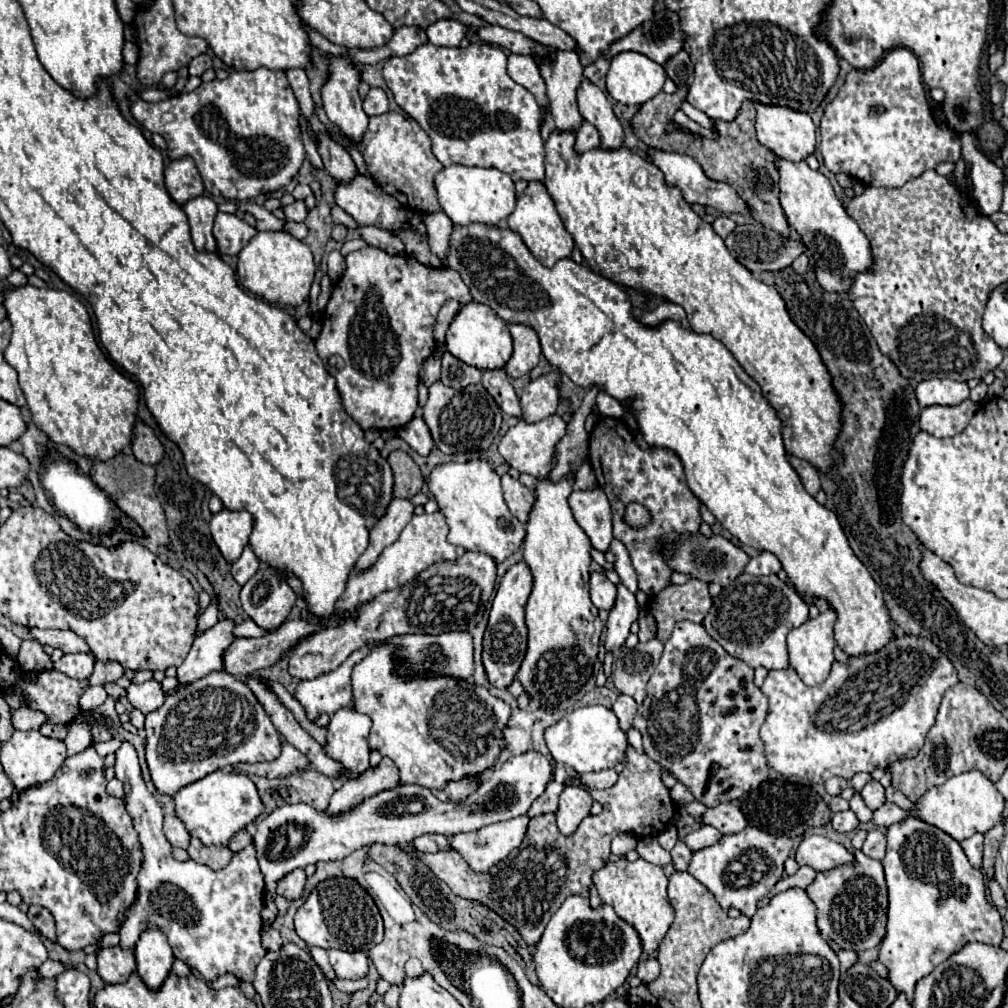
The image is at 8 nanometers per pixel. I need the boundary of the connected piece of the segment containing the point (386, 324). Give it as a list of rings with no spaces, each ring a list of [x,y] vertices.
[[[366,246],[346,256],[346,272],[336,284],[326,306],[322,332],[316,340],[316,352],[324,368],[336,378],[344,410],[362,430],[398,430],[408,424],[418,406],[418,372],[422,362],[434,352],[434,322],[440,306],[456,298],[460,304],[472,302],[468,286],[450,268],[428,268],[416,258],[390,256],[380,248]]]

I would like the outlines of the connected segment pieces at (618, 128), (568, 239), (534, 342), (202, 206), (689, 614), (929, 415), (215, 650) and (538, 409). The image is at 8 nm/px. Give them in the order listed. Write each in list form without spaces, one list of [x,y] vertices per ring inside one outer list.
[[[584,78],[580,82],[580,88],[576,90],[576,100],[582,118],[598,128],[602,148],[620,148],[624,144],[624,130],[618,118],[614,116],[606,94],[588,78]]]
[[[536,182],[536,184],[528,184],[528,188],[524,190],[524,194],[518,198],[516,210],[512,212],[512,216],[508,216],[508,226],[512,230],[516,230],[522,240],[526,242],[528,250],[544,264],[544,266],[554,266],[558,260],[568,258],[572,248],[574,248],[574,238],[566,232],[560,214],[554,208],[554,202],[544,186],[544,182]]]
[[[508,324],[508,330],[514,340],[514,352],[506,362],[504,370],[512,378],[526,376],[534,366],[538,366],[542,350],[536,332],[524,324]]]
[[[198,196],[182,206],[182,210],[188,216],[192,242],[198,252],[216,252],[216,238],[212,236],[212,224],[214,216],[218,212],[214,200],[208,196]]]
[[[688,580],[682,586],[668,586],[650,598],[650,612],[656,618],[656,638],[666,642],[680,620],[700,624],[712,606],[708,584],[702,580]]]
[[[964,400],[958,406],[928,406],[922,410],[918,426],[920,430],[946,438],[946,436],[956,436],[962,432],[968,424],[968,420],[974,416],[978,404],[972,400]]]
[[[226,618],[194,640],[192,650],[188,652],[184,664],[178,666],[176,678],[182,686],[192,684],[202,676],[208,676],[208,672],[218,672],[224,668],[222,654],[226,646],[232,644],[234,640],[232,636],[234,626],[236,624]]]
[[[552,368],[550,372],[538,376],[524,388],[520,396],[524,420],[538,422],[542,418],[552,416],[558,408],[558,398],[560,398],[560,374],[558,370]]]

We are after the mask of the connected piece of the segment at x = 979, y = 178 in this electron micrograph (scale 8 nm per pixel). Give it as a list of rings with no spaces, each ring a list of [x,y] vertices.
[[[972,134],[960,136],[962,156],[968,160],[970,166],[970,180],[972,180],[972,198],[976,200],[980,212],[994,214],[1000,210],[1002,204],[1002,188],[1004,188],[1004,170],[988,160],[976,146]]]

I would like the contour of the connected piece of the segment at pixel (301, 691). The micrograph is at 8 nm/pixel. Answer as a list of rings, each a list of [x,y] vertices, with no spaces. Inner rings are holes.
[[[368,642],[364,648],[358,648],[352,652],[336,670],[320,674],[312,680],[302,680],[294,692],[294,698],[306,708],[306,714],[310,720],[316,720],[322,712],[328,712],[330,716],[342,708],[342,706],[352,706],[354,696],[352,696],[352,684],[350,684],[350,674],[352,668],[380,642]]]

